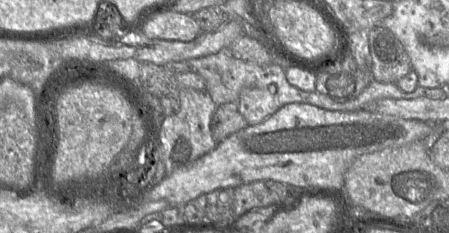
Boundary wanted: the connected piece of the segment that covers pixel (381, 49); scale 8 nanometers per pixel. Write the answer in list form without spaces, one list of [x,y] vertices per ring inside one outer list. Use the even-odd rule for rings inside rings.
[[[377,25],[369,30],[373,79],[396,83],[412,69],[410,56],[398,37],[387,27]]]

